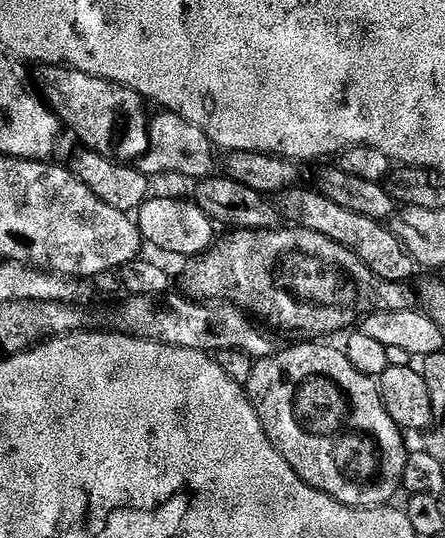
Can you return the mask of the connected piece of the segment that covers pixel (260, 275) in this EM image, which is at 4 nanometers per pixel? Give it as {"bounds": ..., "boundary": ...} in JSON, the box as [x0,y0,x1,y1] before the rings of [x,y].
{"bounds":[181,231,315,338],"boundary":[[[230,231],[230,236],[222,235],[208,252],[194,256],[188,261],[181,284],[193,302],[228,302],[239,307],[258,321],[266,320],[273,328],[282,328],[285,332],[298,332],[301,338],[311,338],[315,332],[315,318],[296,299],[280,290],[275,281],[275,269],[278,267],[283,246],[278,244],[273,232]]]}

